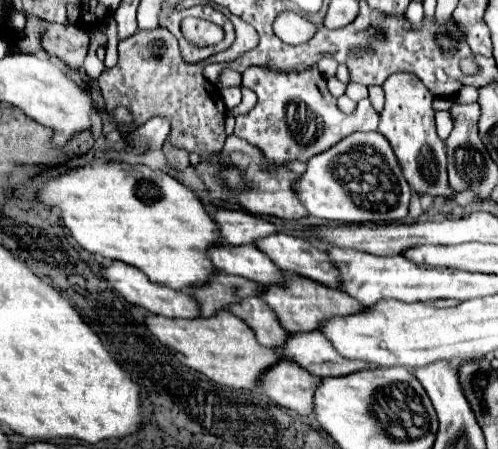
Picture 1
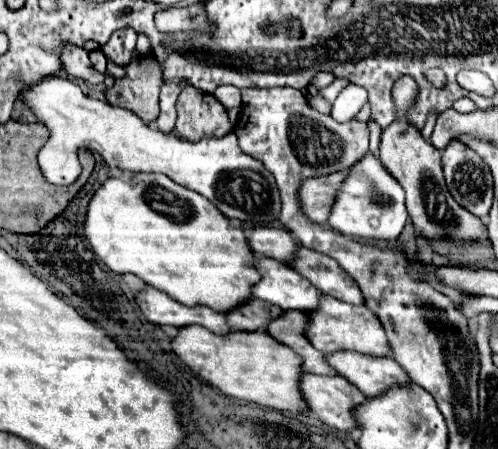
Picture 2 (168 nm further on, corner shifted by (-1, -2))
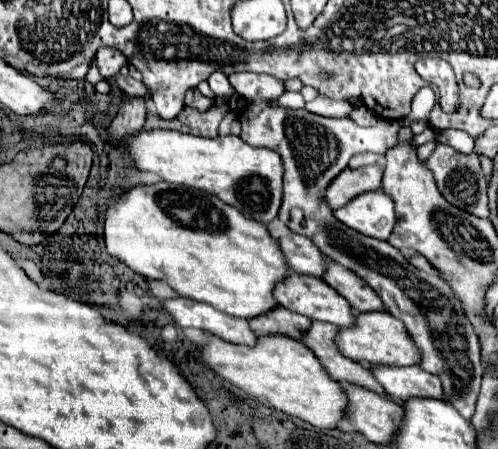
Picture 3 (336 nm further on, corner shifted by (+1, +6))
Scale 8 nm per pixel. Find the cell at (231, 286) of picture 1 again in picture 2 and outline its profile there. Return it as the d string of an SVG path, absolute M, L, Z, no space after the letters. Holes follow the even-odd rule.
M252 298L248 300L248 304L242 304L240 308L232 310L232 312L224 312L224 318L228 320L228 324L234 330L266 330L266 324L280 316L280 308L276 308L274 304L268 304L264 300Z

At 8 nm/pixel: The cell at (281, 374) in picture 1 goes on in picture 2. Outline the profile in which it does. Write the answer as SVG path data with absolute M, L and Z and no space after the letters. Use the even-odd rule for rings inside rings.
M302 374L300 392L308 406L308 414L318 418L322 424L342 432L356 428L352 408L364 400L364 394L342 376Z

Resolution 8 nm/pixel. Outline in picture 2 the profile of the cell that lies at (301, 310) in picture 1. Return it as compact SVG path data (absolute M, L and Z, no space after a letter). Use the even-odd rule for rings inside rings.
M320 294L320 308L316 312L306 312L306 336L310 344L324 354L336 350L356 350L372 356L390 356L390 346L384 328L364 304L344 304L326 294Z

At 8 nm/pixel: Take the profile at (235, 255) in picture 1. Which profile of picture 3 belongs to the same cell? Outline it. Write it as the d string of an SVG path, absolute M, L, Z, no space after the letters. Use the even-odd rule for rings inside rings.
M290 274L282 284L278 284L274 288L274 298L288 310L308 316L310 320L322 320L322 322L330 322L336 324L338 328L348 328L354 326L356 320L356 312L350 306L350 302L342 296L338 296L338 292L334 292L334 288L330 288L324 280L312 278L312 276L302 276L302 274Z

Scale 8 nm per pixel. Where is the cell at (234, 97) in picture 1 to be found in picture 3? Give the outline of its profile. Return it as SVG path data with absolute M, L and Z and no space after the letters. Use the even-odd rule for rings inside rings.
M214 72L214 74L208 78L208 84L210 84L210 88L214 90L216 98L220 98L220 96L232 96L232 86L230 86L230 82L228 82L228 76L222 74L222 72Z

